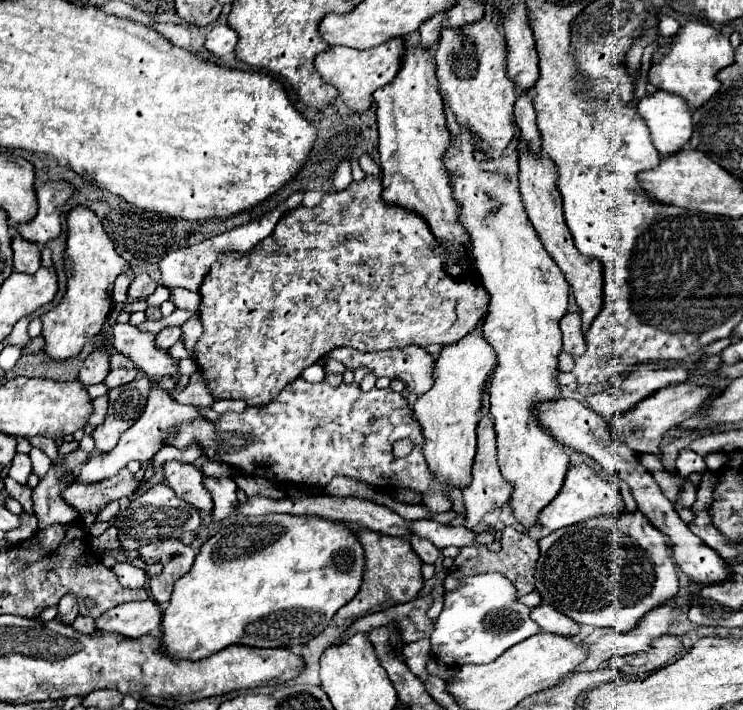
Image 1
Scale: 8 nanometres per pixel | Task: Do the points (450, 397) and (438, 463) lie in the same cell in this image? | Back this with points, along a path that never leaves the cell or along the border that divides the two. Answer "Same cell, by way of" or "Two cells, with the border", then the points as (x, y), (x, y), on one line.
Same cell, by way of (441, 429)

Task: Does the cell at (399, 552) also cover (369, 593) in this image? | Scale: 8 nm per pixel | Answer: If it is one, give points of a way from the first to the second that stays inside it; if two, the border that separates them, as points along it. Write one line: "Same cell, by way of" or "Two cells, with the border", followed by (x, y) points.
Same cell, by way of (388, 563), (375, 577)

